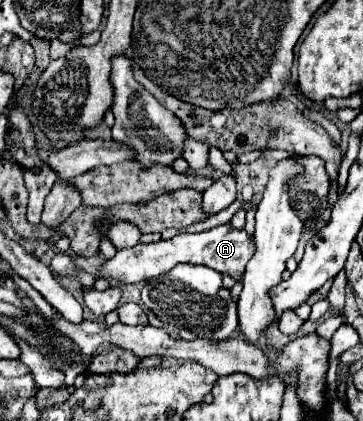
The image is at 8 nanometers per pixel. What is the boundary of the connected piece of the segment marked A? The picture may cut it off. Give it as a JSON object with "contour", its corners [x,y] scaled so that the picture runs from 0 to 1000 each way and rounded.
{"contour":[[[606,532],[567,551],[545,551],[545,556],[507,551],[507,556],[485,556],[474,570],[446,570],[430,580],[375,580],[364,589],[325,594],[320,608],[281,632],[281,646],[342,675],[358,675],[358,670],[402,670],[424,656],[457,651],[496,622],[523,622],[523,627],[567,627],[595,646],[628,651],[650,670],[661,670],[678,622],[694,613],[700,599],[705,599],[700,561],[683,561],[678,546],[639,542],[639,532]]]}

